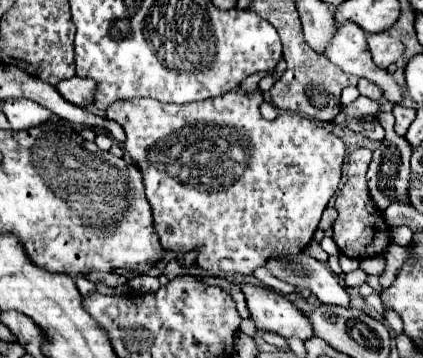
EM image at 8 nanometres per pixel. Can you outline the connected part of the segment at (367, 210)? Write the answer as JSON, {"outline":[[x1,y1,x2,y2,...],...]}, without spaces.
{"outline":[[356,149,350,155,346,183,334,203,336,211,338,211,338,219,332,225,334,243,338,245,340,253,344,253,346,257,352,257,352,259,382,255,386,251,386,247,390,245,390,227,386,225,382,213,374,207,370,193,368,193,368,185,366,185,366,169,368,169,370,157,372,157,372,153,368,149]]}

